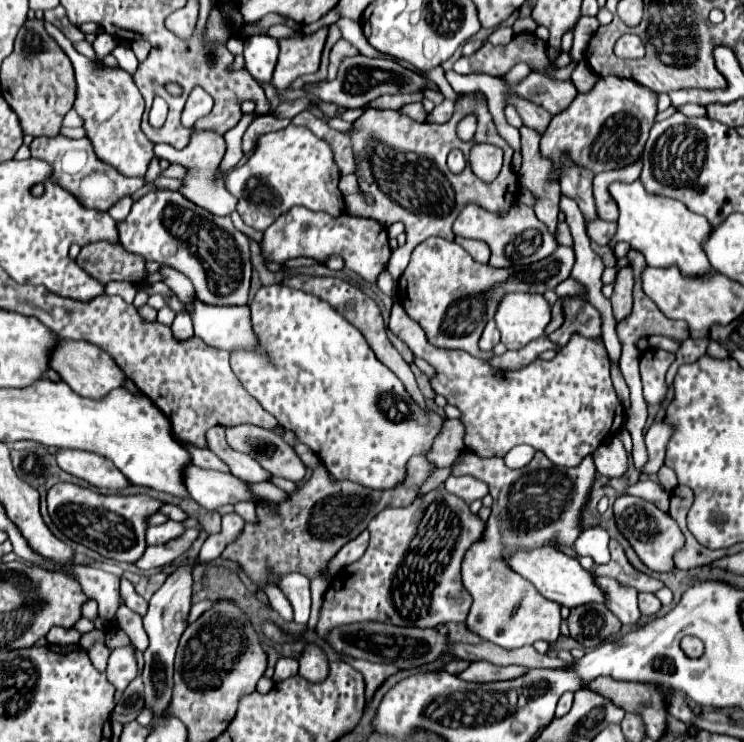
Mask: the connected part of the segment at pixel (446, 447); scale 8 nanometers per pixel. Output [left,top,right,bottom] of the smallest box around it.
[427,418,465,466]

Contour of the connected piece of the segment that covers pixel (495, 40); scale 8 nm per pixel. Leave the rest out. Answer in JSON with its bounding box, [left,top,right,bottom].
[487,26,515,44]

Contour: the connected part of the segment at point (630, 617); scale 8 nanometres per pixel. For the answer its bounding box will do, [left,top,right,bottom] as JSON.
[595,578,641,626]

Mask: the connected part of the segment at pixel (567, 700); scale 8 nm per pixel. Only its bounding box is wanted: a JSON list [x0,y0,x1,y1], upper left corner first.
[555,692,574,717]

